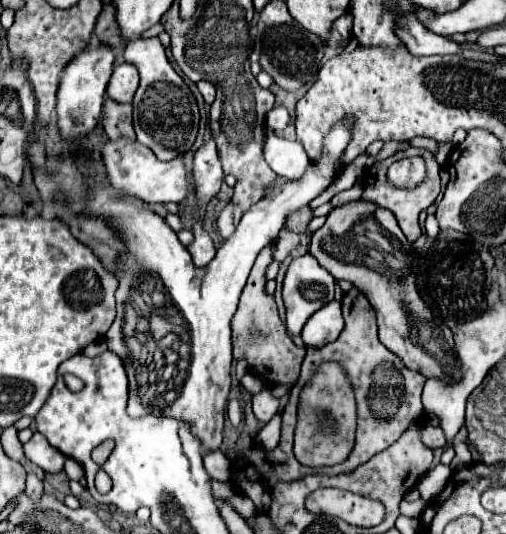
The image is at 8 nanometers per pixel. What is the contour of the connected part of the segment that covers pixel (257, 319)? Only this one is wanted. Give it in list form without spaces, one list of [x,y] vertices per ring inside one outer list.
[[[266,247],[260,251],[248,283],[242,291],[238,311],[232,319],[232,343],[234,343],[234,359],[246,359],[252,373],[258,373],[264,381],[284,385],[288,381],[296,381],[300,375],[300,365],[304,361],[306,349],[294,345],[294,341],[286,335],[286,327],[278,317],[276,303],[272,295],[264,293],[264,271],[272,261],[272,249]]]

